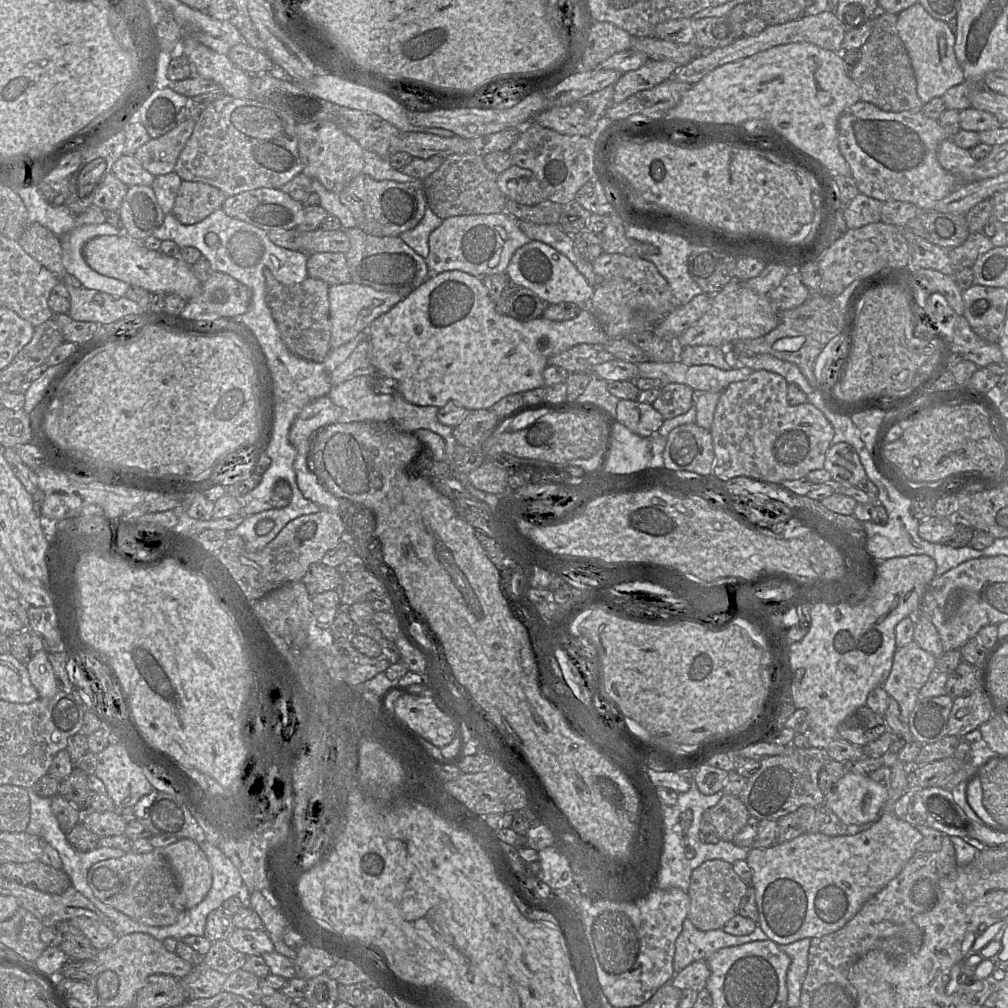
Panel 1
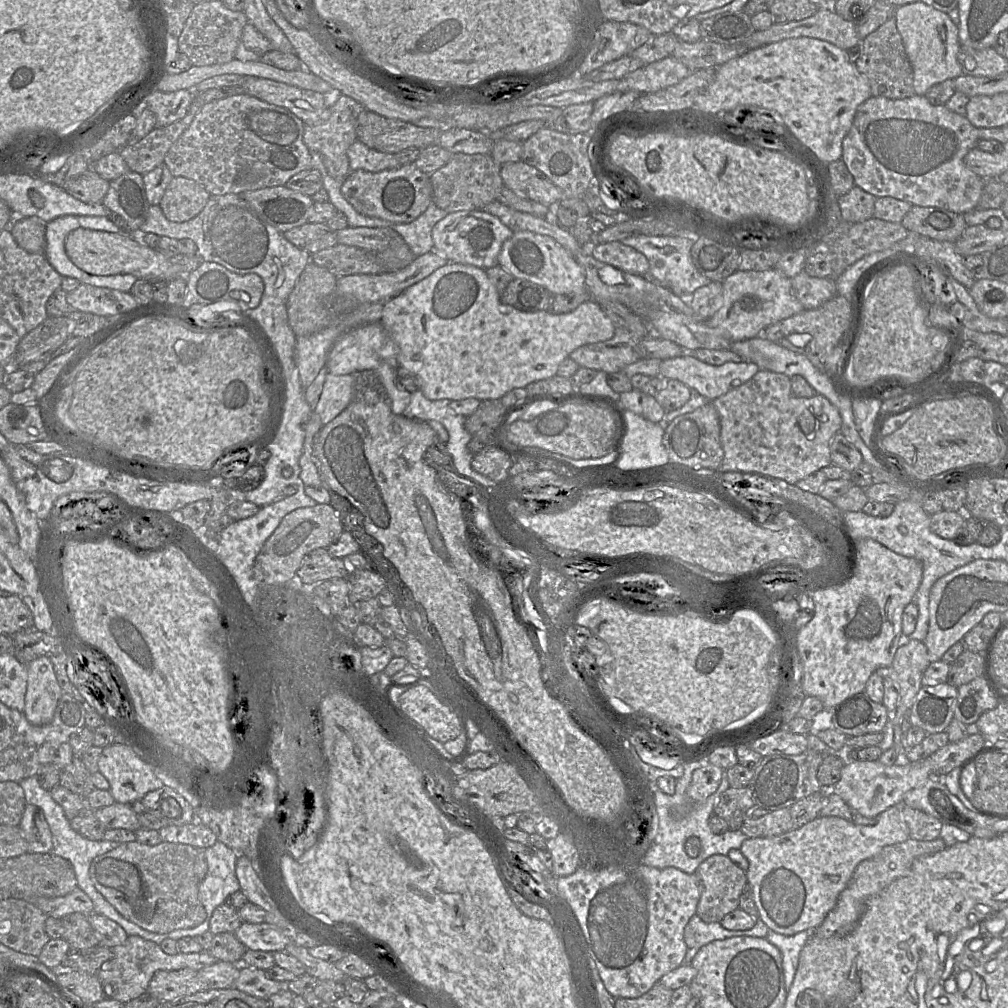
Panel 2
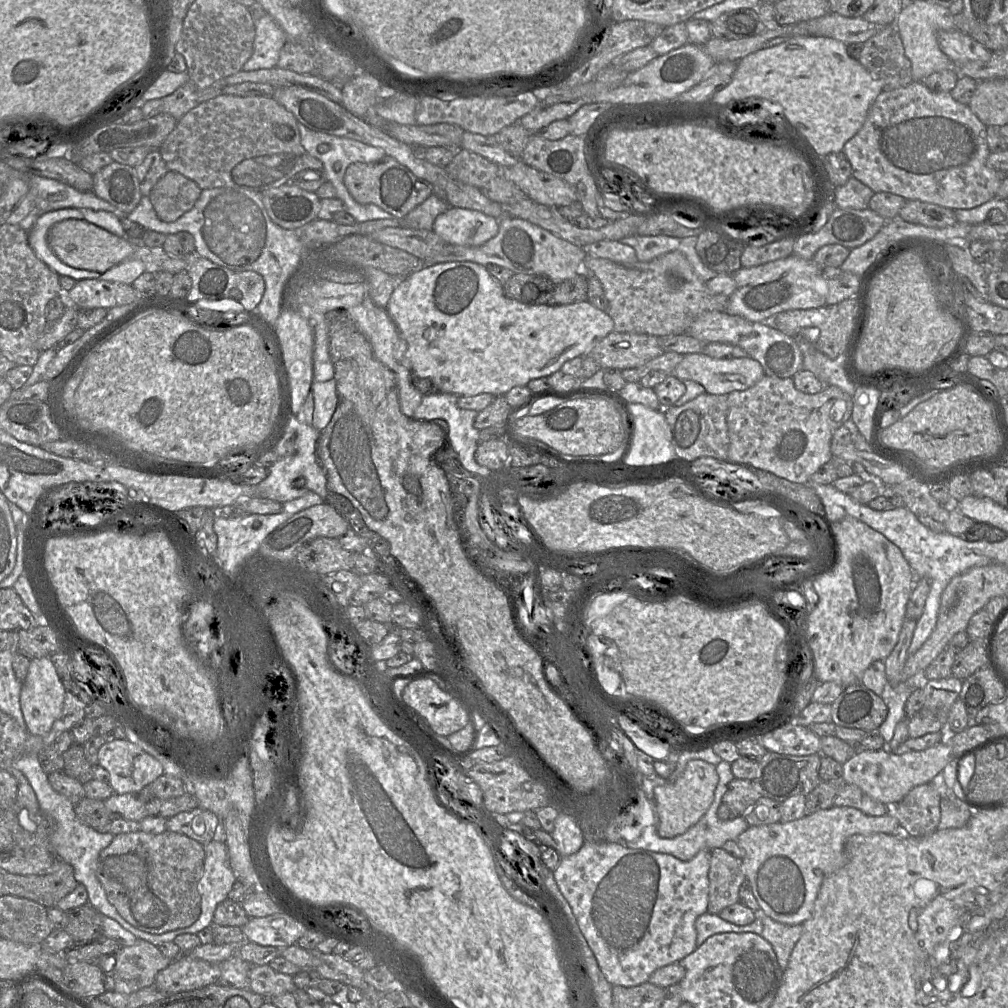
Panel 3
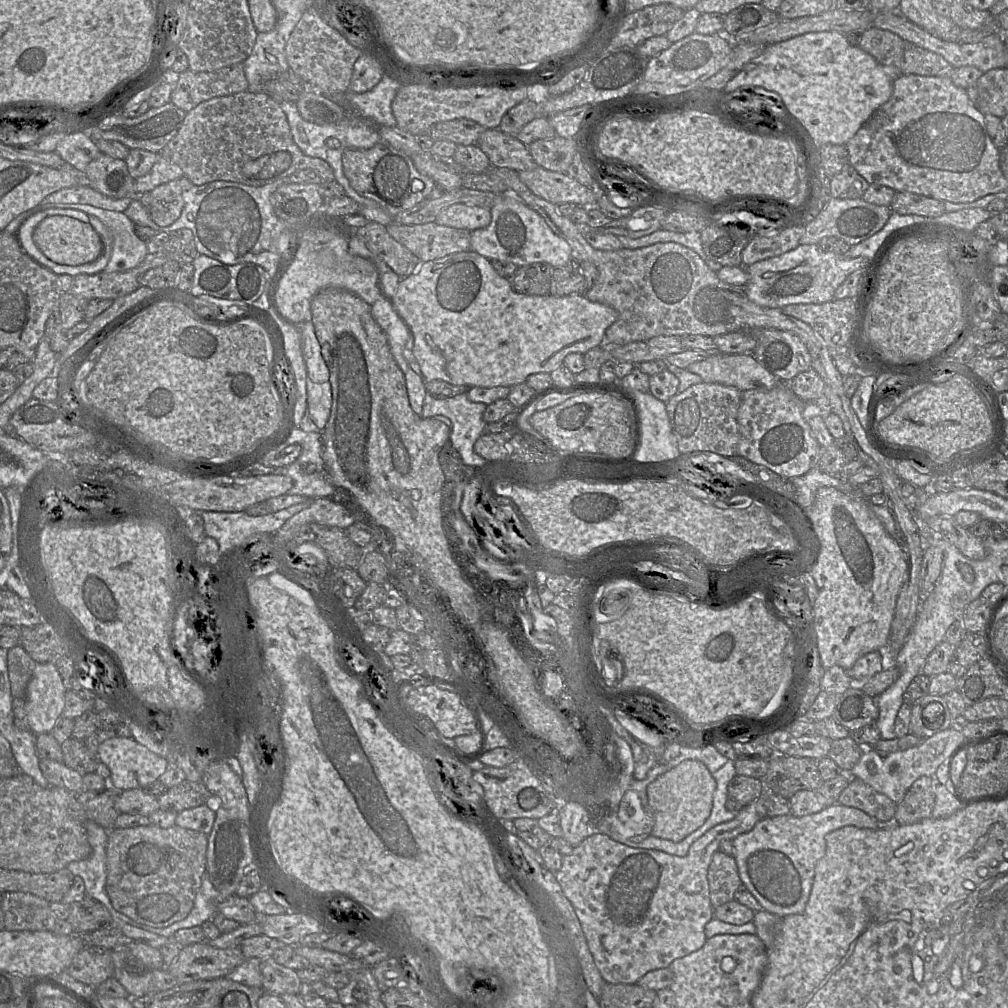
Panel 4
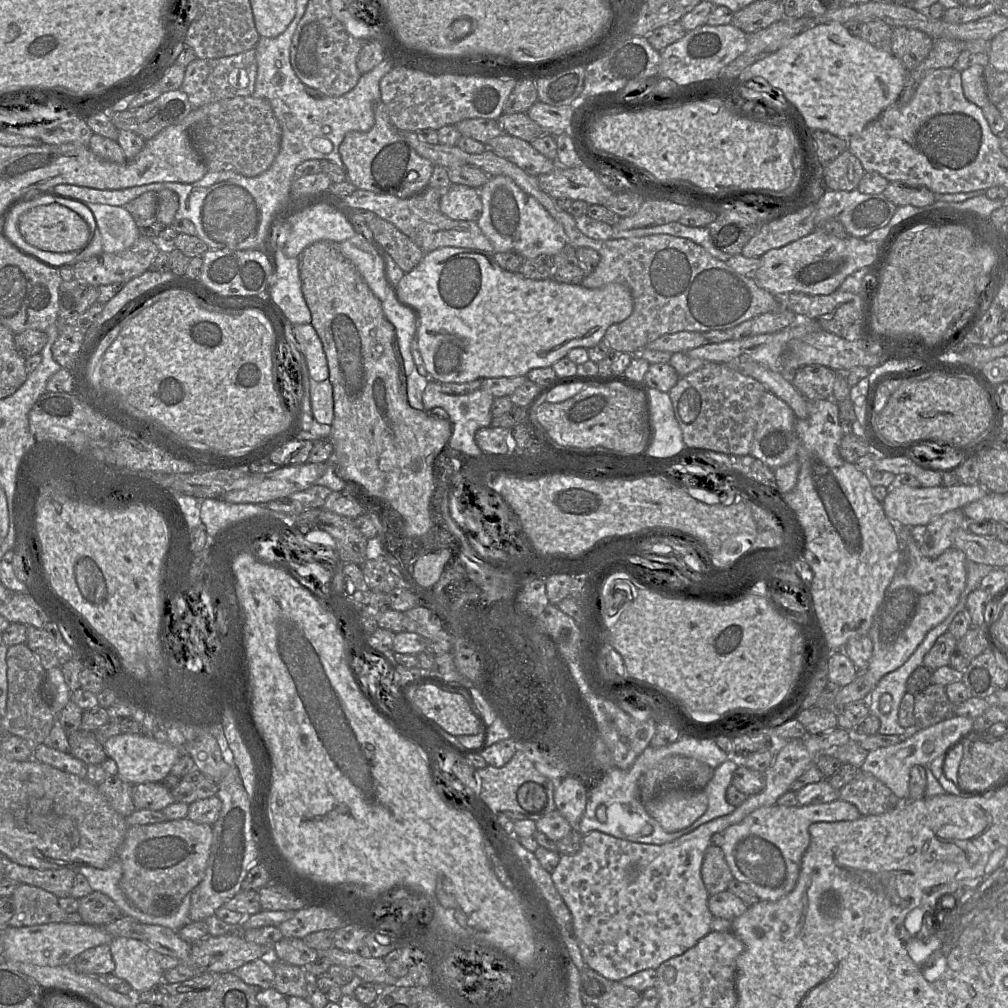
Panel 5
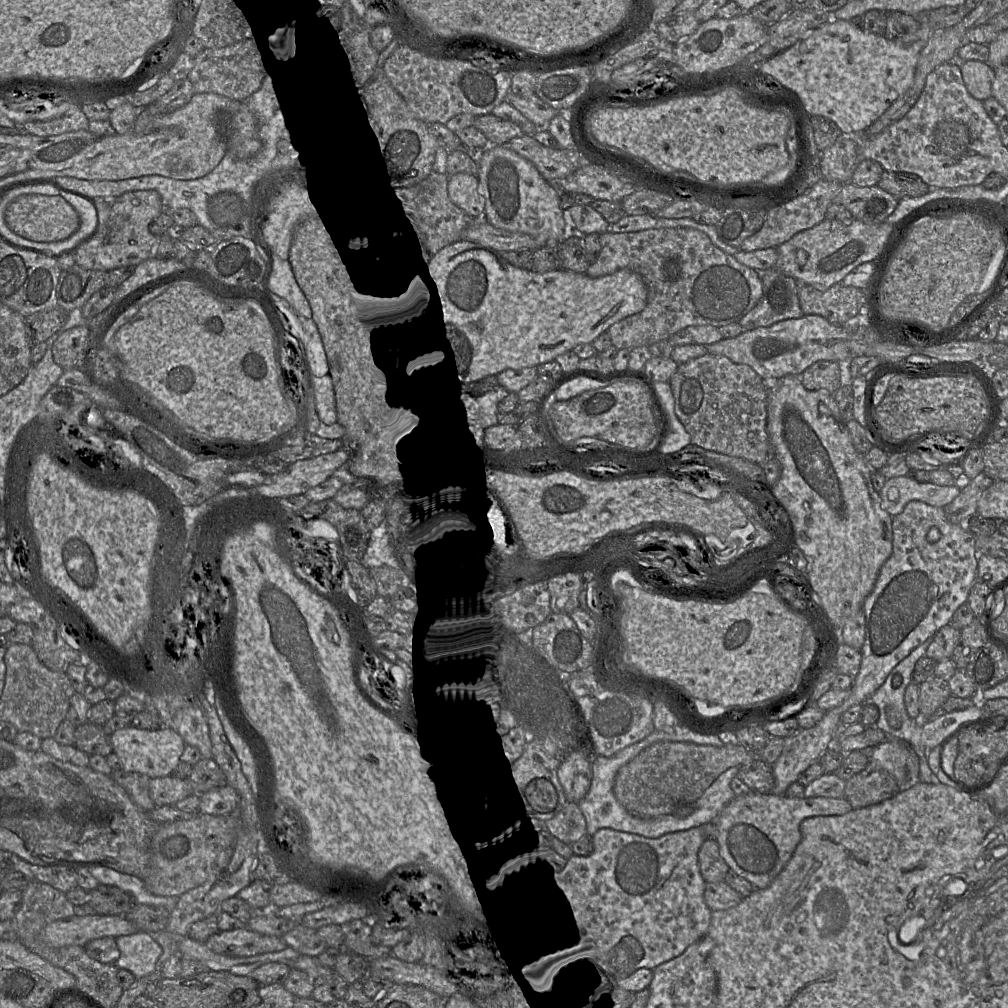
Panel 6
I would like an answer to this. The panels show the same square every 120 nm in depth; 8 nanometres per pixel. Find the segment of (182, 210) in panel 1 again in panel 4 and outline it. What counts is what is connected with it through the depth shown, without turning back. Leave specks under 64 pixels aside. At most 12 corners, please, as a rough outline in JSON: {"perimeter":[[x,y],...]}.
{"perimeter":[[184,175],[155,187],[149,213],[160,227],[171,225],[193,183]]}

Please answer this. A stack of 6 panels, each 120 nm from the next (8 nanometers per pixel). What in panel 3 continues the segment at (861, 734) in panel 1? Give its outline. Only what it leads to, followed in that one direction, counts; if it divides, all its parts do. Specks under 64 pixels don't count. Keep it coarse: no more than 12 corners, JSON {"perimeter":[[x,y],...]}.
{"perimeter":[[859,683],[831,704],[836,726],[877,732],[883,697]]}

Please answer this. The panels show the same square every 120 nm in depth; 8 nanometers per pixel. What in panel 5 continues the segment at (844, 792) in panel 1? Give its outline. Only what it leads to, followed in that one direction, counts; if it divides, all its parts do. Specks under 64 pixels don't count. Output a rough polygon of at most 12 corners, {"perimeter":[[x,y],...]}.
{"perimeter":[[953,715],[868,751],[860,770],[908,799],[911,768],[929,766],[967,734]]}

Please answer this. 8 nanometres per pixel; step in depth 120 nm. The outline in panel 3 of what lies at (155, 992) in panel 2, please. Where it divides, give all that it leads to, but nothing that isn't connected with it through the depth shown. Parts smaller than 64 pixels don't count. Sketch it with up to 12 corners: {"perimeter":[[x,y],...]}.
{"perimeter":[[181,953],[155,977],[167,995],[218,982],[220,964]]}

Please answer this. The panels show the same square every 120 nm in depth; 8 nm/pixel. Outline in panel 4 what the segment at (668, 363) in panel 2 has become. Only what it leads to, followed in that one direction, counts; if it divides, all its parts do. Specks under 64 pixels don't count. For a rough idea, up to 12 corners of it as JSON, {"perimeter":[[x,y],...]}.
{"perimeter":[[718,353],[689,365],[703,382],[741,392],[780,381],[752,354]]}

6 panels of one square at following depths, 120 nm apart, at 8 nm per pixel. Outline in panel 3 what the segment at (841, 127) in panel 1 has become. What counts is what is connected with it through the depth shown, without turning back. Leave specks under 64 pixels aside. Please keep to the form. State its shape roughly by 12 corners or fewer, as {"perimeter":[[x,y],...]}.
{"perimeter":[[922,81],[883,90],[852,176],[951,209],[995,197],[987,126]]}

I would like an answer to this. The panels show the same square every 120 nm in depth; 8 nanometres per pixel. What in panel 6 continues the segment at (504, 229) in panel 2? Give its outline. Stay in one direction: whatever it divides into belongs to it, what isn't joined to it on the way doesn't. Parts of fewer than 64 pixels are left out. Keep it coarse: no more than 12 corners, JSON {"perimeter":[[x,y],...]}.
{"perimeter":[[448,176],[451,202],[471,218],[483,217],[476,176]]}

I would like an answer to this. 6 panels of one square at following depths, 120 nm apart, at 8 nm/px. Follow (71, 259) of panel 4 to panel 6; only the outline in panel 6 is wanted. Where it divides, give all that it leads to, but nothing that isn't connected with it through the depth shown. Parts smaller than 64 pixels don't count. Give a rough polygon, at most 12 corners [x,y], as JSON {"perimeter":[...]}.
{"perimeter":[[21,195],[5,210],[16,235],[57,242],[80,227],[60,196]]}

